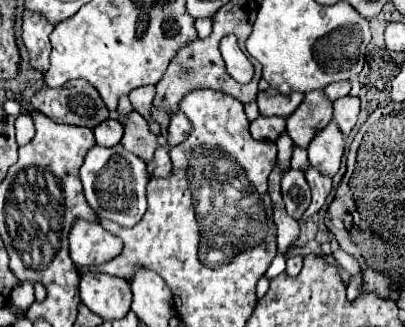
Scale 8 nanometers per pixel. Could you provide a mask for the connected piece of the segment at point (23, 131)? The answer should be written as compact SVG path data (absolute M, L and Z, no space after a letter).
M22 113L16 119L16 141L18 145L26 145L34 137L34 121L28 113Z

